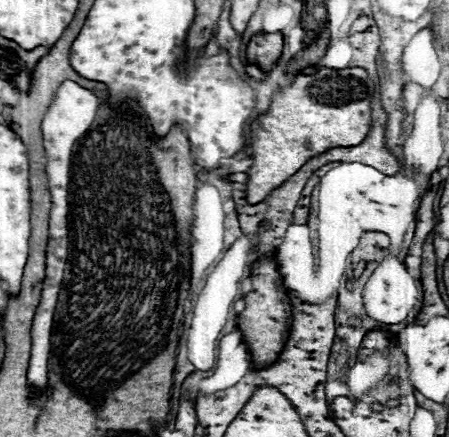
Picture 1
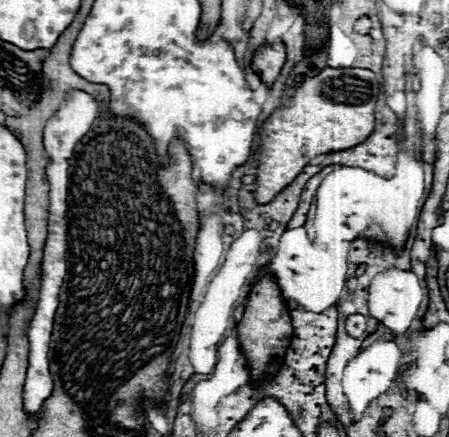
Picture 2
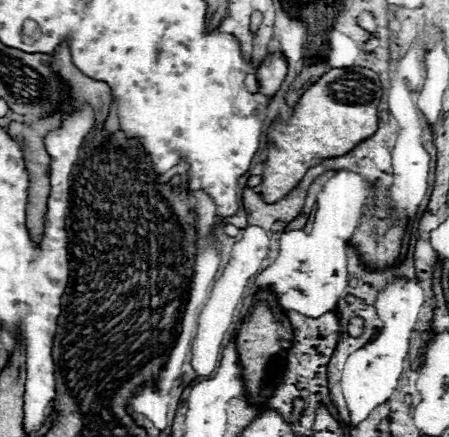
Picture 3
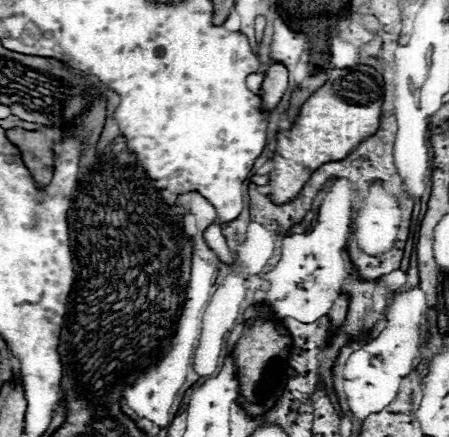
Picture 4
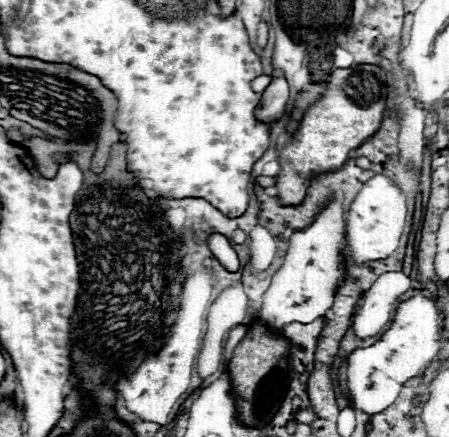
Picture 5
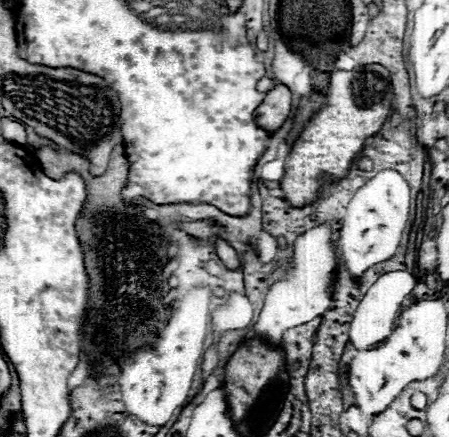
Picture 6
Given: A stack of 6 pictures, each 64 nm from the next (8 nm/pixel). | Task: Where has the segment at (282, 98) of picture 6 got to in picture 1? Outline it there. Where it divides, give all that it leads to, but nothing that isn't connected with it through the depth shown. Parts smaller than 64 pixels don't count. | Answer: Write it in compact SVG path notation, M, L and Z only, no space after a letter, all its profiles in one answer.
M260 34L248 44L248 62L260 66L262 72L270 72L282 56L282 34Z

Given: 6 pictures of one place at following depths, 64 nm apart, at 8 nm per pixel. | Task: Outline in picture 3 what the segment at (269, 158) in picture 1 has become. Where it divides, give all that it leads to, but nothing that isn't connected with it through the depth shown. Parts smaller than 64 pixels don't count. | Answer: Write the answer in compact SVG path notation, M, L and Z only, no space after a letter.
M362 66L332 68L312 84L296 104L288 124L276 120L268 132L274 144L268 150L266 170L262 174L262 198L268 204L282 200L300 184L314 160L338 158L348 154L358 142L370 138L378 128L380 96L382 88L378 74Z

